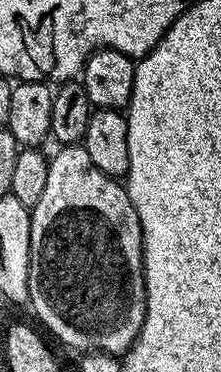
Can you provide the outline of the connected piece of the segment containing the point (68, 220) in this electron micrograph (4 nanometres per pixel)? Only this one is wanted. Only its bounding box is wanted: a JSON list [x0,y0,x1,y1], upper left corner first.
[27,144,147,356]

